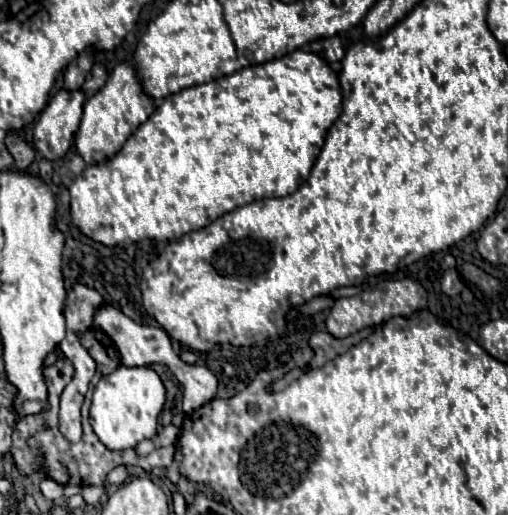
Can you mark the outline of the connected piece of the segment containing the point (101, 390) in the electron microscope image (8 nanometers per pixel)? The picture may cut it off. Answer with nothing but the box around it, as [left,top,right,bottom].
[91,366,165,450]

